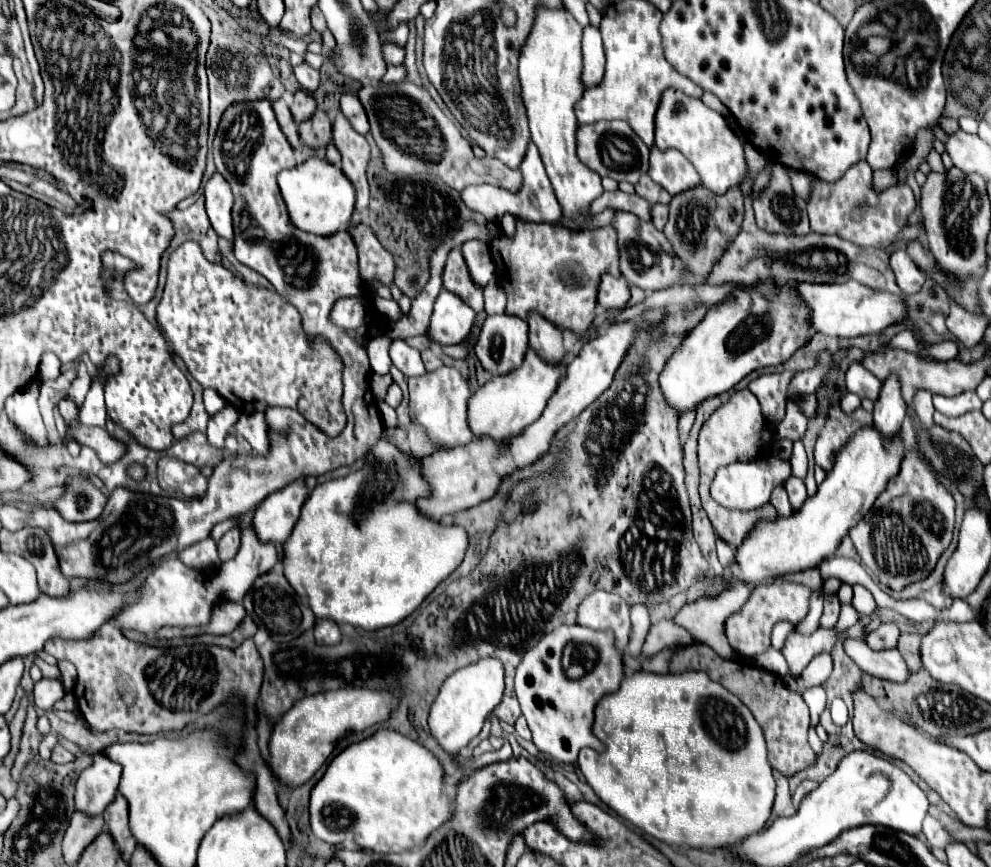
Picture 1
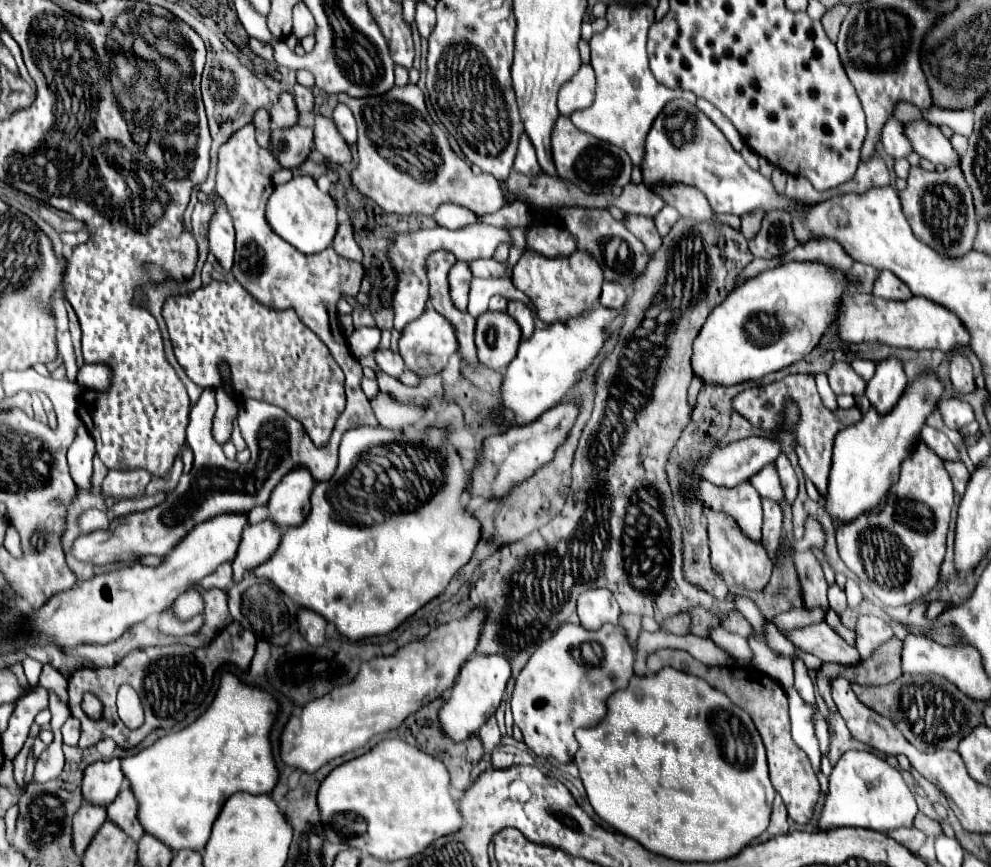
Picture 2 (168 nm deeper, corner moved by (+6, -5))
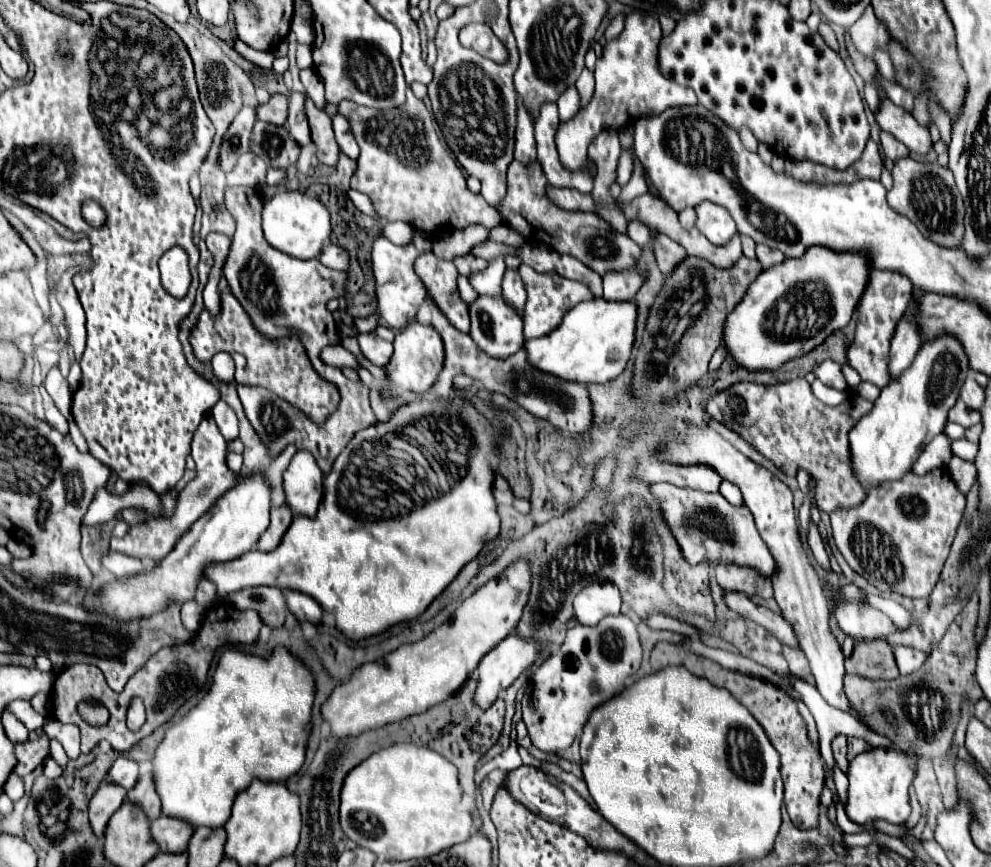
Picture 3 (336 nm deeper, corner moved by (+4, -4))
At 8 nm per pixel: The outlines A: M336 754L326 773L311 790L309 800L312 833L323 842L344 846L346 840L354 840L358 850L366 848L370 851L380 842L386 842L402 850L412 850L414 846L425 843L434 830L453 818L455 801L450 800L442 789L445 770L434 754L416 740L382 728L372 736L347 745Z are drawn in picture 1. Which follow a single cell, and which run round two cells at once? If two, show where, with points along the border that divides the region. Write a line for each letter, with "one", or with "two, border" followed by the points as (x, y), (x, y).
A: one

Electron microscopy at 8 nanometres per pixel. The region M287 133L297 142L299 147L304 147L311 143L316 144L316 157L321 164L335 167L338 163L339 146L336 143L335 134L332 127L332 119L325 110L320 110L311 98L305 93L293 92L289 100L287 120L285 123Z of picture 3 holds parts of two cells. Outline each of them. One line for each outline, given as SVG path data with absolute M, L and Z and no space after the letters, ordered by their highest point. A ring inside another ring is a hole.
M295 91L292 93L285 123L287 133L297 142L299 147L304 147L311 143L310 127L305 109L303 109L303 101L306 97L305 93Z
M311 98L303 101L307 122L310 127L311 141L316 144L316 157L321 164L335 167L338 163L339 146L336 143L332 119L325 110L320 110Z

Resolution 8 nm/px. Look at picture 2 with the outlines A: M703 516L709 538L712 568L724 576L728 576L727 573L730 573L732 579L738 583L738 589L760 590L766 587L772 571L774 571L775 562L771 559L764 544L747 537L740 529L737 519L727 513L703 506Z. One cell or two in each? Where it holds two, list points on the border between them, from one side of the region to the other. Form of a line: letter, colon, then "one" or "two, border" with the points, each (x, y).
A: one

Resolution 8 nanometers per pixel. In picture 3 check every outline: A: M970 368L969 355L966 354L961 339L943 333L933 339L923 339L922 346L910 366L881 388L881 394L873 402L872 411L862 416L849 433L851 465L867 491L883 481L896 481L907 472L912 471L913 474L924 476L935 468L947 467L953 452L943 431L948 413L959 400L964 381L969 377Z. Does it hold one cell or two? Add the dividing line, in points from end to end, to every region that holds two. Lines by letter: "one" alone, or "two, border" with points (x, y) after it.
A: two, border (942, 433), (938, 433), (924, 447), (911, 466), (911, 470)

